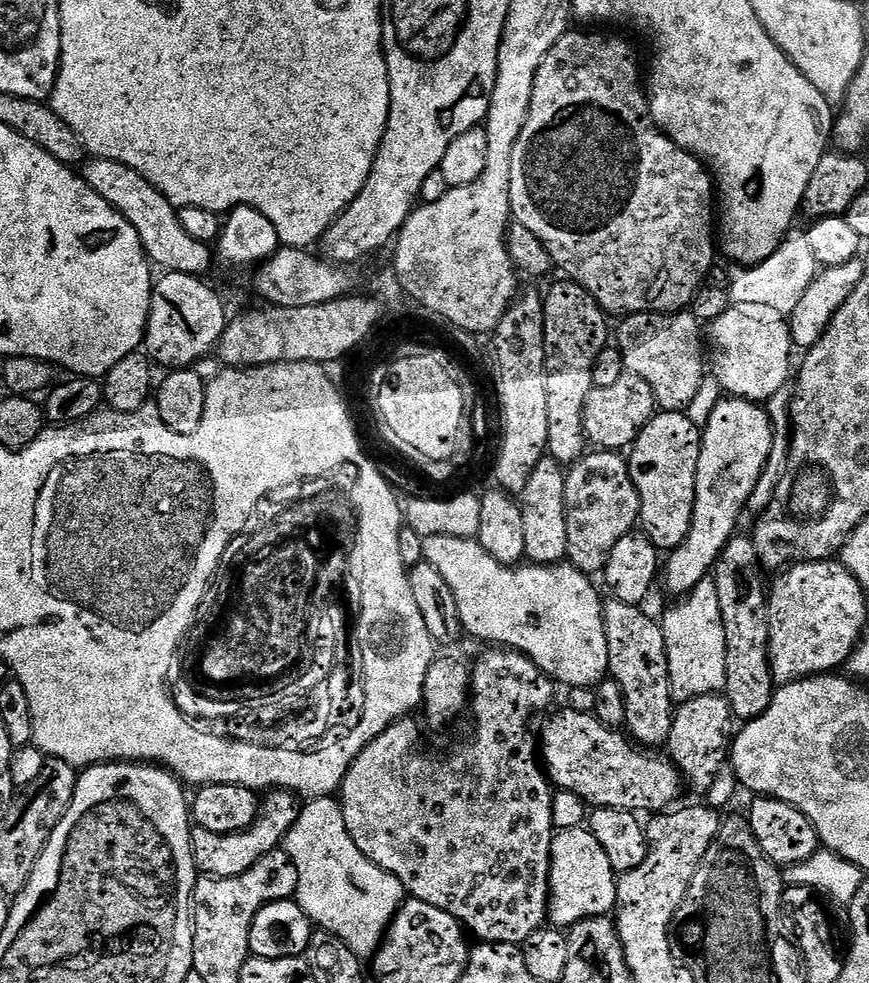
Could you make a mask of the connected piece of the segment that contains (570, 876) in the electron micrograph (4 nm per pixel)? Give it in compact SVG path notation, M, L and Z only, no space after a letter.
M581 826L578 828L566 828L555 833L552 842L552 873L550 874L550 882L548 883L548 920L555 927L561 930L571 929L573 924L580 924L583 920L595 920L604 918L609 915L608 911L615 909L618 904L618 873L616 867L612 864L610 858L607 857L607 852L602 848L602 842L598 842L598 838L587 827Z

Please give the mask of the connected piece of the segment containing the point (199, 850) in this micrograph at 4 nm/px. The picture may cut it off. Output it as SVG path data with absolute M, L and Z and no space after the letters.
M276 790L266 800L266 811L261 815L259 821L244 832L235 832L229 836L214 834L204 828L196 828L192 836L192 856L201 869L201 873L222 878L234 878L241 876L251 870L256 863L266 854L277 851L287 833L294 826L299 818L301 809L298 807L298 800L291 792Z

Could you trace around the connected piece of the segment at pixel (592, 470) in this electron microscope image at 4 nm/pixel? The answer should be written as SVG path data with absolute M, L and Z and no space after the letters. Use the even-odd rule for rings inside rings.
M598 450L593 453L590 456L585 455L582 458L584 460L567 471L565 484L570 560L585 574L603 573L618 542L622 542L622 538L626 538L635 529L634 526L637 527L641 510L641 498L634 486L627 459L612 450ZM610 464L616 464L618 474L614 500L604 478L610 470Z

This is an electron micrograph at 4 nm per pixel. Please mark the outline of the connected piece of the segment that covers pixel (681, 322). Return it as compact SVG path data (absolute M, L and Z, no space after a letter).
M689 311L675 313L631 313L623 320L618 330L619 351L622 353L623 367L631 374L644 380L655 390L657 405L663 411L686 410L697 397L701 384L706 379L706 340L704 330L697 318Z

